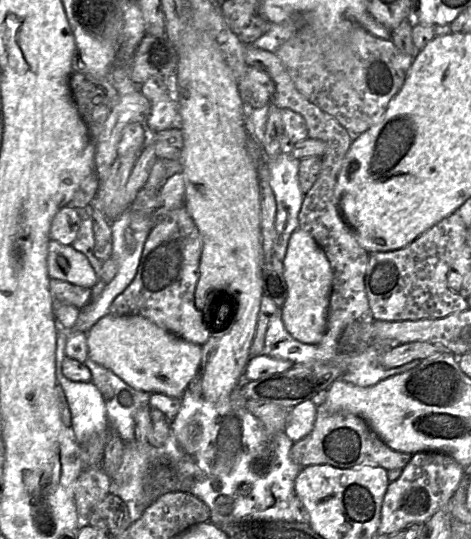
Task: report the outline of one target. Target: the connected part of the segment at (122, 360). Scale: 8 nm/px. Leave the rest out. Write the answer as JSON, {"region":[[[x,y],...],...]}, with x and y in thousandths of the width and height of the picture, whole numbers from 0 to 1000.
{"region":[[[229,581],[185,618],[187,662],[236,686],[282,720],[314,729],[346,729],[384,740],[423,686],[427,642],[395,633],[297,584],[244,586]]]}

